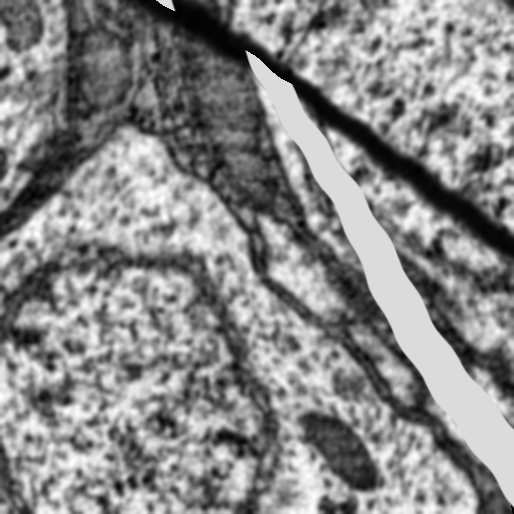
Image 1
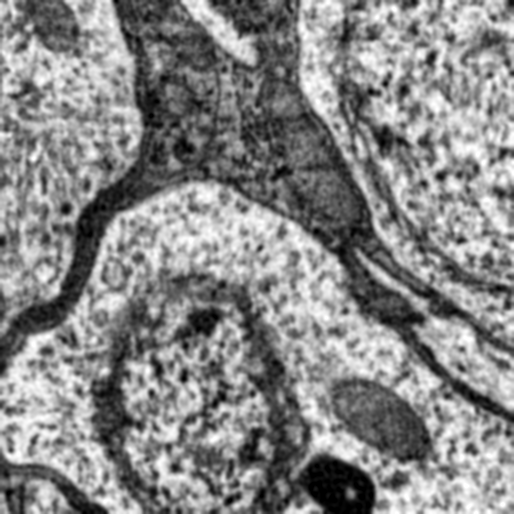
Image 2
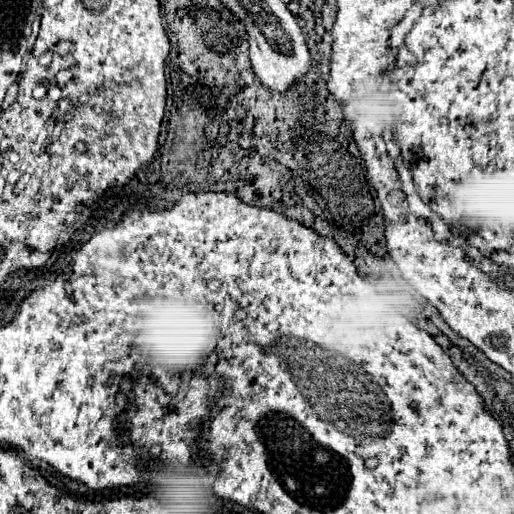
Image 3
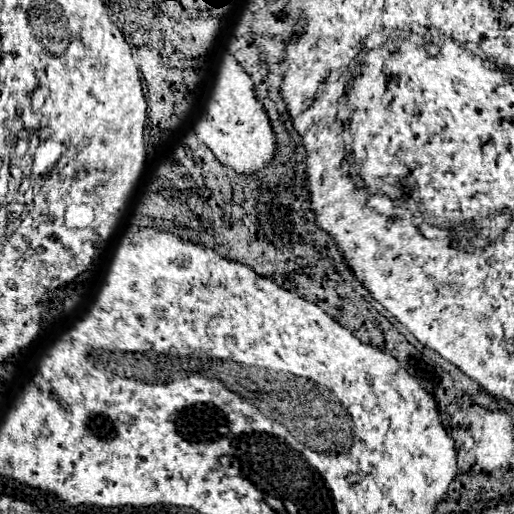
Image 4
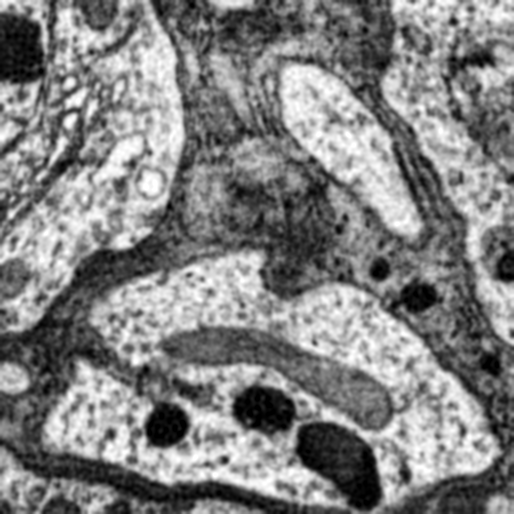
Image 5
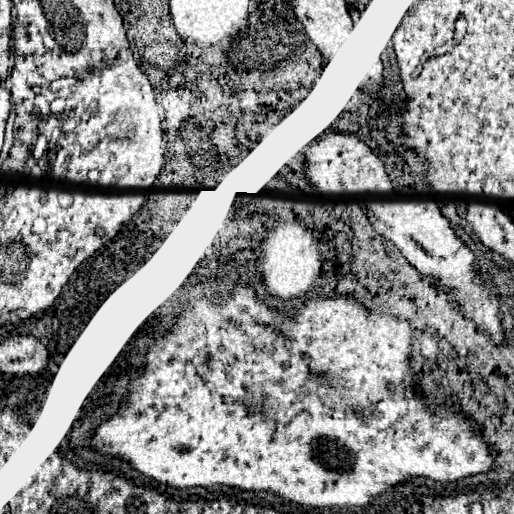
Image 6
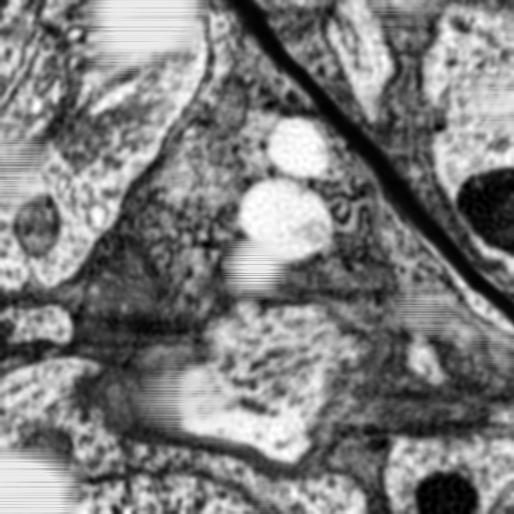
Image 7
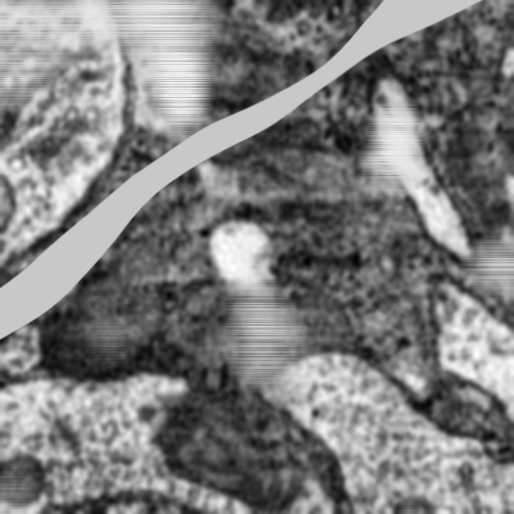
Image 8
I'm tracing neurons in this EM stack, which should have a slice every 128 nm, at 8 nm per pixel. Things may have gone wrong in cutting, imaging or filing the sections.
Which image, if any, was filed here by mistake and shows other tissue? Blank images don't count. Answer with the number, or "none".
none

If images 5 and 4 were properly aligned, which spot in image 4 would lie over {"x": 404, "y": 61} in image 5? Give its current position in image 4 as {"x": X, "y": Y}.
{"x": 337, "y": 77}

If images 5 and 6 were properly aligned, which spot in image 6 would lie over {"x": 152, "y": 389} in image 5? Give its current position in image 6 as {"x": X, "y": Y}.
{"x": 171, "y": 404}

